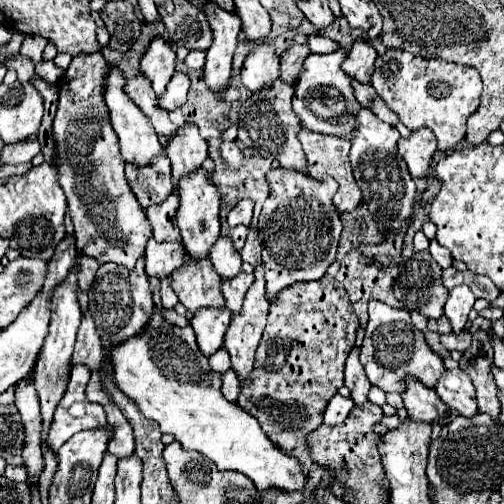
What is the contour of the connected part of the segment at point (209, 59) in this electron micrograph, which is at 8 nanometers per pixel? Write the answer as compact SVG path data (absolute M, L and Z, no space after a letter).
M204 3L204 13L208 17L210 29L214 33L212 45L206 55L204 65L204 81L214 93L222 93L228 85L232 71L232 55L236 49L236 37L240 33L242 21L236 13L228 13L220 9L216 3Z

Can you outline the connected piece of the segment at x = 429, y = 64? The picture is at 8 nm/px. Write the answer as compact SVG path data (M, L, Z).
M388 49L384 55L378 55L370 85L410 131L420 129L422 125L430 127L438 139L438 149L442 151L456 147L464 139L466 119L480 105L482 93L482 81L476 69L442 59L416 57L402 49Z

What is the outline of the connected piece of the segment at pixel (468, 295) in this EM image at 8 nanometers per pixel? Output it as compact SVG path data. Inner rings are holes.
M458 285L448 293L448 301L444 305L444 315L452 323L452 331L460 333L468 321L468 313L474 307L474 293L470 291L468 285Z

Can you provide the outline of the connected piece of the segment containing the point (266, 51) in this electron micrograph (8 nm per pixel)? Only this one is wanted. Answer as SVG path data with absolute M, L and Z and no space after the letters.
M268 43L256 45L242 65L242 83L250 91L260 91L270 87L274 79L280 77L280 57L276 49Z

